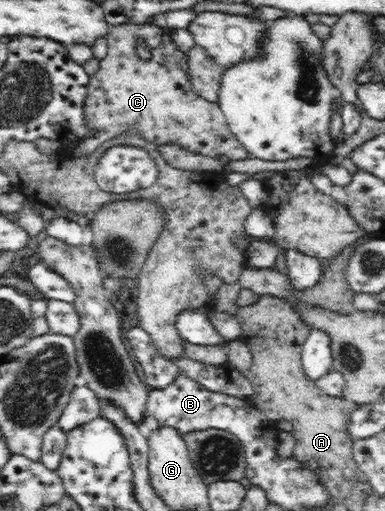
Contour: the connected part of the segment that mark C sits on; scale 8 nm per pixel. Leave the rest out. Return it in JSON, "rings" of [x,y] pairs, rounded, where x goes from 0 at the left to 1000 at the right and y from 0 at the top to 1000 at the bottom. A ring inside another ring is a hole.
{"rings":[[[319,43],[286,49],[278,106],[260,117],[257,137],[234,149],[223,221],[247,252],[236,274],[182,290],[195,313],[242,305],[278,276],[304,270],[361,270],[403,284],[465,282],[530,305],[564,307],[621,290],[564,200],[522,192],[486,159],[483,104],[465,100],[444,76],[447,57],[382,43]],[[377,88],[387,114],[369,114],[364,90]]]}

